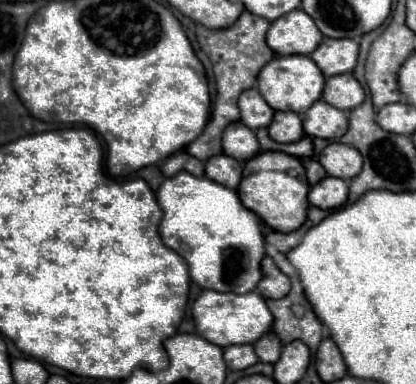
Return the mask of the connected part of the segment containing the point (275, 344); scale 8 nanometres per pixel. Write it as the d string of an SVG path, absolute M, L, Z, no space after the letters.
M267 332L265 336L261 336L261 340L255 342L255 352L261 362L275 364L281 354L281 340L277 338L275 332Z

